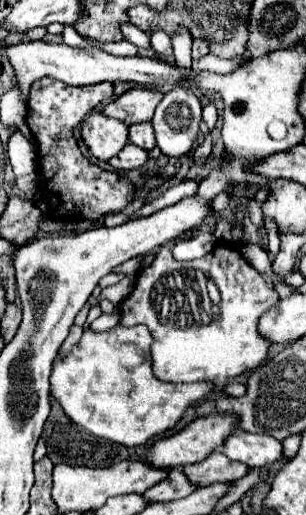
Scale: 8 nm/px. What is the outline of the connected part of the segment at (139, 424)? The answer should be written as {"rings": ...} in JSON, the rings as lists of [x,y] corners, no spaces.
{"rings":[[[115,325],[109,331],[95,333],[87,329],[77,345],[53,363],[51,373],[51,397],[63,407],[65,415],[87,429],[91,435],[125,445],[125,447],[137,447],[145,445],[151,437],[161,435],[169,431],[185,413],[189,405],[193,405],[197,399],[205,397],[209,393],[209,385],[201,383],[161,383],[151,373],[151,357],[149,357],[149,345],[151,345],[151,333],[145,325],[135,327],[123,327]]]}

